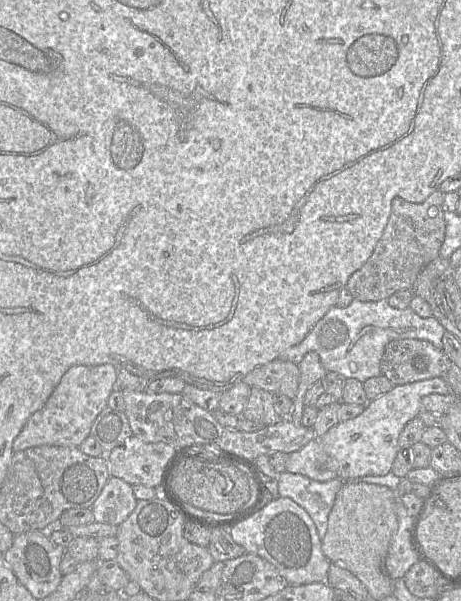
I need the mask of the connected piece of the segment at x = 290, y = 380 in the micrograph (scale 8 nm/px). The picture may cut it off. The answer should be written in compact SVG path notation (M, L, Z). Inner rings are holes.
M276 358L253 369L242 381L250 387L259 387L273 395L284 395L293 400L299 379L297 364Z

